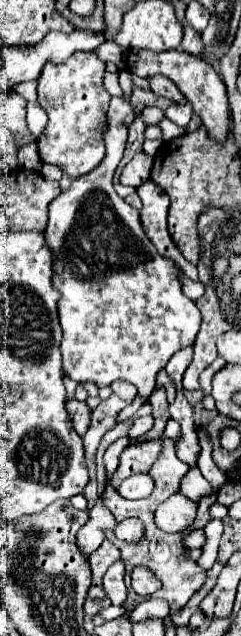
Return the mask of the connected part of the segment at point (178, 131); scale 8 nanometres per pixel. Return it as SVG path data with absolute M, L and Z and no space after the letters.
M164 118L164 120L158 124L158 128L162 130L162 140L164 140L164 142L170 142L170 140L174 140L174 138L186 134L184 128L176 126L174 122L168 122L168 118Z

